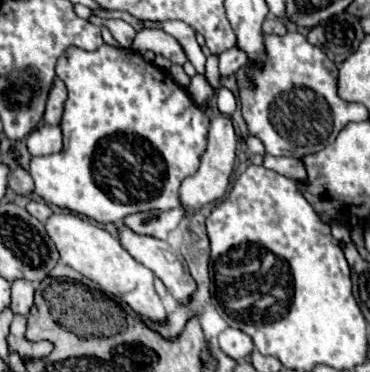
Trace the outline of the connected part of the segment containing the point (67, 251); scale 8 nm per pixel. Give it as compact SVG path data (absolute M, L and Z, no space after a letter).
M68 211L54 213L46 221L46 231L48 231L50 239L56 243L56 249L62 263L76 269L84 277L92 279L108 297L128 303L144 319L150 319L152 323L158 323L158 325L168 323L166 309L164 309L164 305L162 305L162 301L156 295L154 285L152 285L154 273L148 267L144 267L142 263L138 263L120 245L118 237L110 235L106 229L90 223L88 219L82 219L74 213L68 213Z

